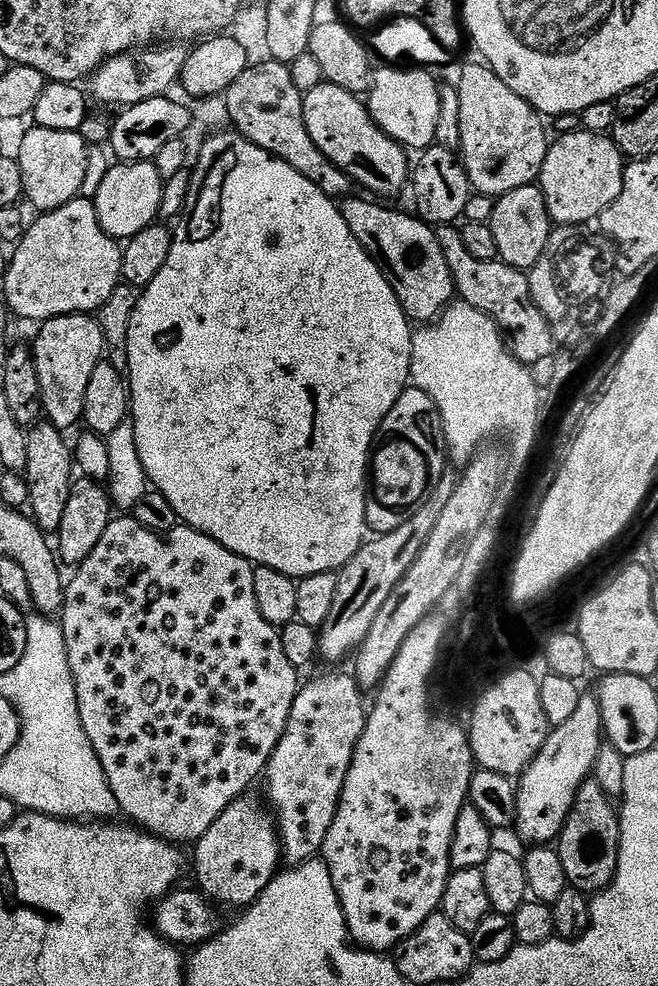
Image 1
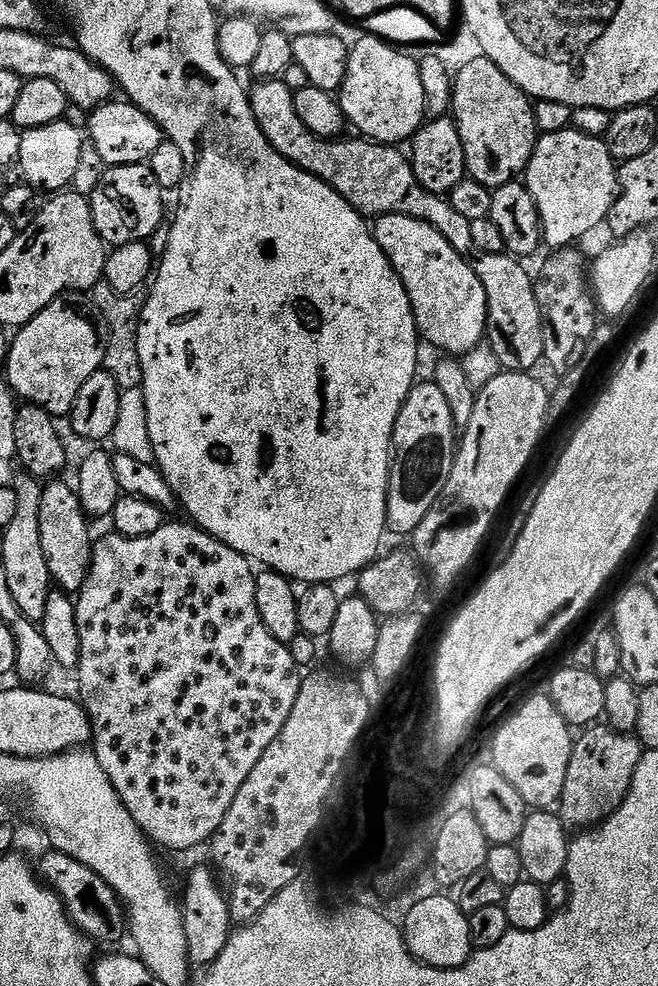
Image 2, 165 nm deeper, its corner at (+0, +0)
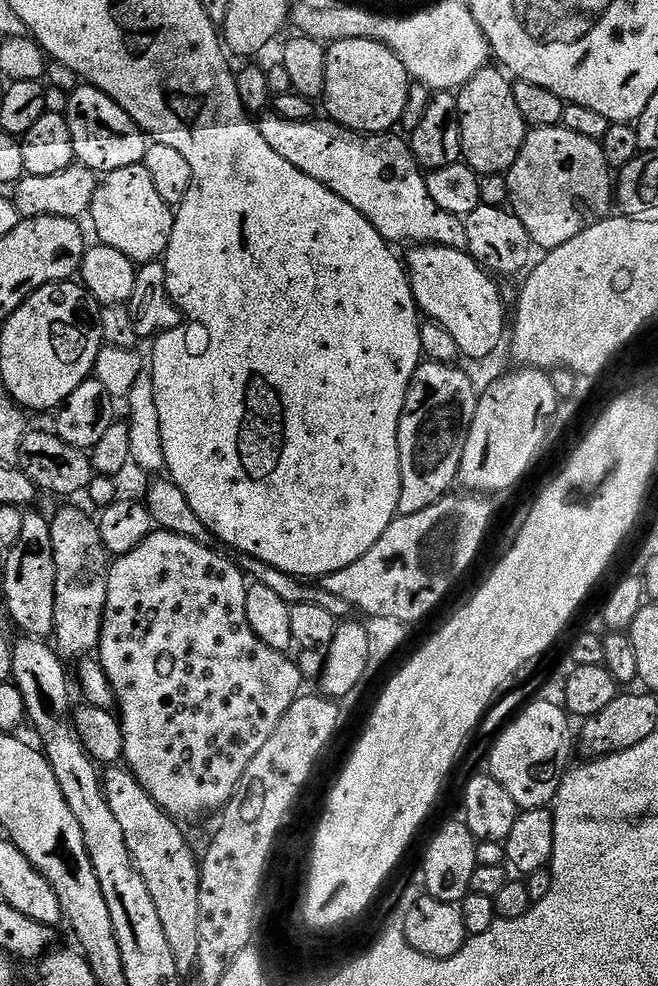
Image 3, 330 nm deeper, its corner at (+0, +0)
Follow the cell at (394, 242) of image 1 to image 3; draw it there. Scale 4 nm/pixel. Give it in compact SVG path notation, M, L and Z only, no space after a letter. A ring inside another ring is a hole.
M442 248L439 251L436 250L420 250L416 257L412 260L412 268L411 271L413 273L420 272L417 276L413 275L411 277L412 282L412 292L416 295L416 307L420 309L421 313L431 323L441 324L445 330L450 334L450 338L454 340L456 343L456 347L458 349L459 354L461 353L464 356L469 356L472 360L484 360L488 355L491 354L492 351L495 350L496 347L500 344L500 339L505 339L506 336L506 320L504 324L504 300L500 297L500 288L495 284L493 277L489 275L487 271L477 261L473 260L471 255L467 251L459 252L458 250L450 250L449 248Z

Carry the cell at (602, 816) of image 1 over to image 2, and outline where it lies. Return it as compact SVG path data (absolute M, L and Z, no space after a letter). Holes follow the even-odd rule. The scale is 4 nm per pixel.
M589 726L575 737L570 766L566 766L566 786L562 786L558 815L572 830L591 830L612 816L628 797L640 765L642 745L635 735L600 727Z

